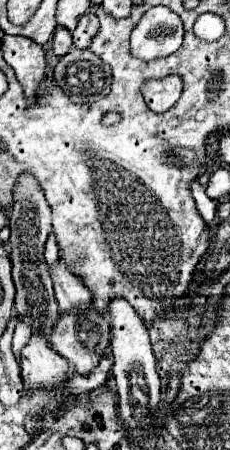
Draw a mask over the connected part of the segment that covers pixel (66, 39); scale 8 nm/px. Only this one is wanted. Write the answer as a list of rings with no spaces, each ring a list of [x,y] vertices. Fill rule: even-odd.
[[[58,27],[56,33],[54,33],[54,37],[52,37],[54,53],[60,57],[60,55],[64,55],[64,53],[70,49],[70,45],[72,45],[72,35],[70,35],[70,31],[64,29],[64,27]]]

